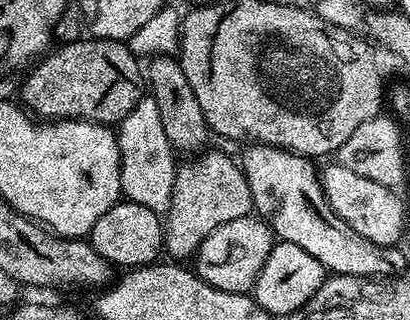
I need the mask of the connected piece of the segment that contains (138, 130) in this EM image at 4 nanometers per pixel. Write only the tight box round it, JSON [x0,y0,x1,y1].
[118,95,178,214]

